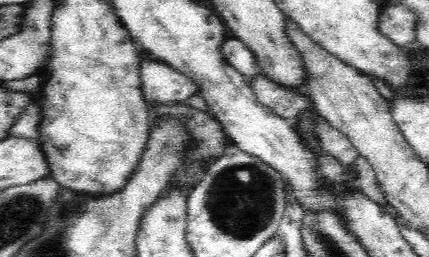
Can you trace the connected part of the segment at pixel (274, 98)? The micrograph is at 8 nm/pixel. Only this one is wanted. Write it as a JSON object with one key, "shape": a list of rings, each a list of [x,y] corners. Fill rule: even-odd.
{"shape":[[[254,74],[247,82],[256,101],[282,119],[293,120],[297,111],[307,104],[304,99],[268,81],[261,74]]]}

